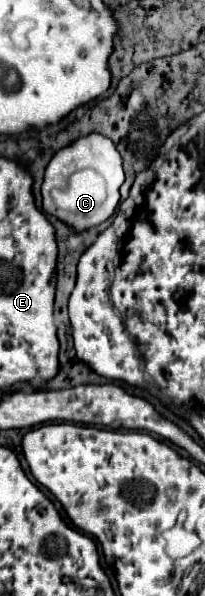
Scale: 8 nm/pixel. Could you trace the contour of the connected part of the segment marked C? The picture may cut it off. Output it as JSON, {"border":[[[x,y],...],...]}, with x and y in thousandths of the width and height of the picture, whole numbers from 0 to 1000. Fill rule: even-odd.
{"border":[[[424,225],[405,232],[376,232],[366,238],[346,238],[337,245],[298,248],[268,255],[268,262],[249,265],[229,285],[220,285],[220,302],[210,302],[210,352],[278,362],[288,369],[307,369],[317,376],[356,379],[376,389],[473,379],[493,372],[512,372],[571,349],[580,342],[580,312],[600,309],[600,282],[590,282],[590,258],[571,255],[551,235],[532,235],[502,225]],[[434,289],[463,292],[463,299],[395,299],[395,295],[434,295]]]}

